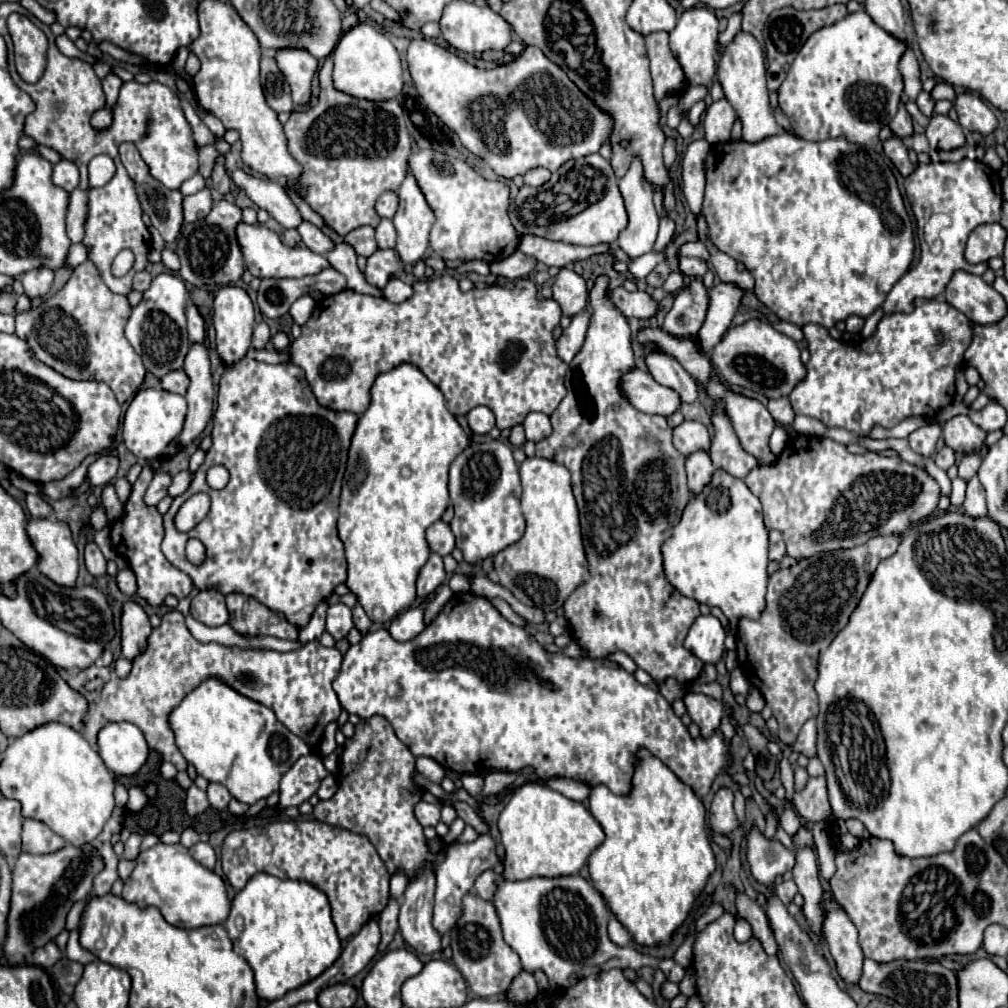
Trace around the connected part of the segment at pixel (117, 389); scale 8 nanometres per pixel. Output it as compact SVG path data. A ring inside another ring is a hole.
M86 261L74 269L70 281L46 303L48 303L48 307L46 307L48 311L44 315L40 313L42 309L30 309L30 311L16 315L16 335L24 337L30 345L30 349L34 351L34 355L48 367L56 369L58 373L62 373L70 379L104 381L114 391L118 403L130 401L136 395L136 391L140 389L146 369L142 365L142 359L136 355L136 351L132 349L132 345L128 343L128 339L124 335L124 327L126 327L126 321L132 311L132 305L128 303L128 299L124 295L114 295L102 283L102 277L98 275L98 269L94 267L94 263Z

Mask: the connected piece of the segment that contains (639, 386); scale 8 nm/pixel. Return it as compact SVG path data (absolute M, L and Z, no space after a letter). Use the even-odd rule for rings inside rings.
M632 369L622 379L622 389L630 403L648 415L664 415L670 417L676 413L682 405L680 395L652 379L650 373L644 373L640 369Z

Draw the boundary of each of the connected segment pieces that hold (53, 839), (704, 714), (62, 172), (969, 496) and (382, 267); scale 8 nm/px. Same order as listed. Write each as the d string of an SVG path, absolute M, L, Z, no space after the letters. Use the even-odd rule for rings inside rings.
M26 819L22 825L22 851L24 853L54 853L62 849L66 841L50 831L42 821Z
M690 691L684 695L682 701L686 705L686 713L700 727L700 733L704 737L710 737L720 727L720 719L724 715L722 701L716 701L704 693L690 693Z
M62 159L58 165L54 165L54 175L52 175L52 181L66 189L66 191L74 191L78 187L78 181L80 181L80 173L78 173L78 167L68 161L68 159Z
M972 477L968 481L968 489L966 489L966 501L964 501L964 513L970 517L984 517L986 515L986 495L982 491L982 485L978 481L978 477Z
M378 249L372 257L368 257L368 265L364 277L370 285L384 289L386 283L396 275L400 269L400 259L394 249Z

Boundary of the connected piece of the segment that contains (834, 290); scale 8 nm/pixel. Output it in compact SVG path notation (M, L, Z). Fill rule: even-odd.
M782 133L782 135L768 137L760 143L728 141L722 145L714 145L706 157L706 195L704 195L702 211L704 211L708 227L710 227L712 243L720 251L724 251L726 255L744 263L746 271L750 271L752 277L756 279L756 297L776 317L782 317L780 321L788 321L788 323L794 323L798 327L804 327L806 323L818 323L818 325L830 329L838 321L846 321L850 315L858 315L862 319L870 317L884 303L888 291L908 271L908 267L914 259L912 223L910 223L910 217L906 213L904 199L900 195L900 189L898 189L898 183L896 183L896 177L894 177L890 165L886 163L884 155L878 153L876 149L850 143L846 137L810 143L810 141L796 137L792 133Z

